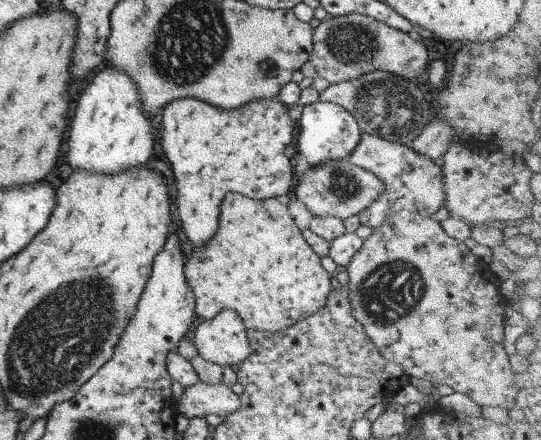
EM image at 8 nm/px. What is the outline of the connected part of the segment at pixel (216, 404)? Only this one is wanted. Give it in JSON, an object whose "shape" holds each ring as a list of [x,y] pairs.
{"shape":[[[200,380],[182,389],[182,395],[172,410],[174,414],[182,414],[186,418],[205,417],[217,414],[225,417],[238,408],[239,396],[218,382],[206,384]]]}

